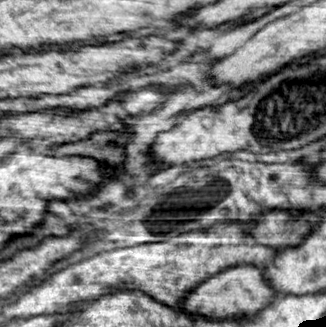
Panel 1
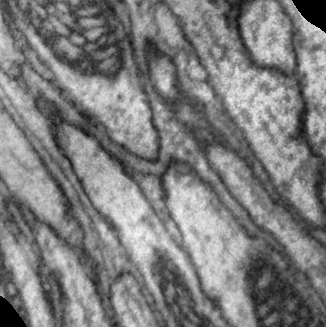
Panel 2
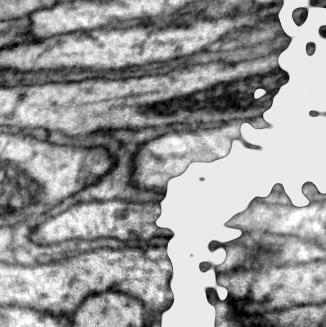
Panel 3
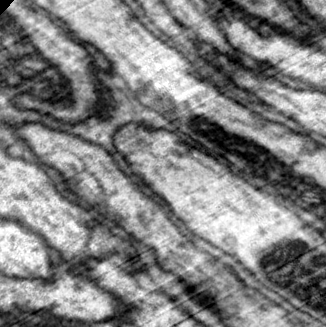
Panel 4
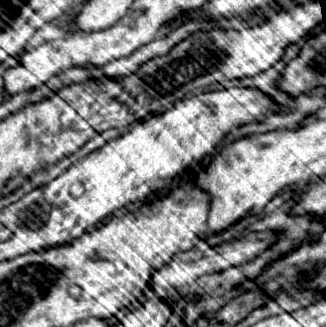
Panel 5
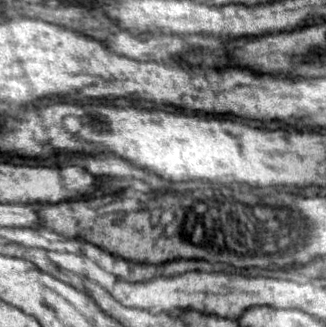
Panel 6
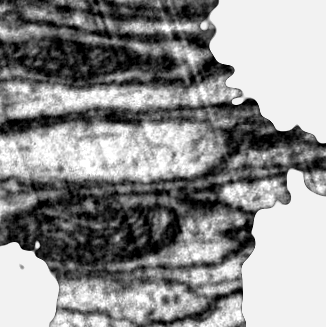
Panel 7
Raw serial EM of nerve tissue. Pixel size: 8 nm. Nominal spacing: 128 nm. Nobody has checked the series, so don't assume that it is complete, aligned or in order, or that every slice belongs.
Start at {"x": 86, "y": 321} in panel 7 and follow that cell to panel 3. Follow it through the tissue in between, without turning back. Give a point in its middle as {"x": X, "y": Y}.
{"x": 111, "y": 317}

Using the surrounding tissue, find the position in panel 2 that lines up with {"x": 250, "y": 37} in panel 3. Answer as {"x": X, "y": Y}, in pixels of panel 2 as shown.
{"x": 128, "y": 315}

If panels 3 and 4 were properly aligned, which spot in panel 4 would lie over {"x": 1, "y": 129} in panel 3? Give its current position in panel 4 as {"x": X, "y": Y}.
{"x": 93, "y": 45}

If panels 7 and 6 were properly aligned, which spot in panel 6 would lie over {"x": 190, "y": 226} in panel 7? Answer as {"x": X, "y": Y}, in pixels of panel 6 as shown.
{"x": 178, "y": 222}

